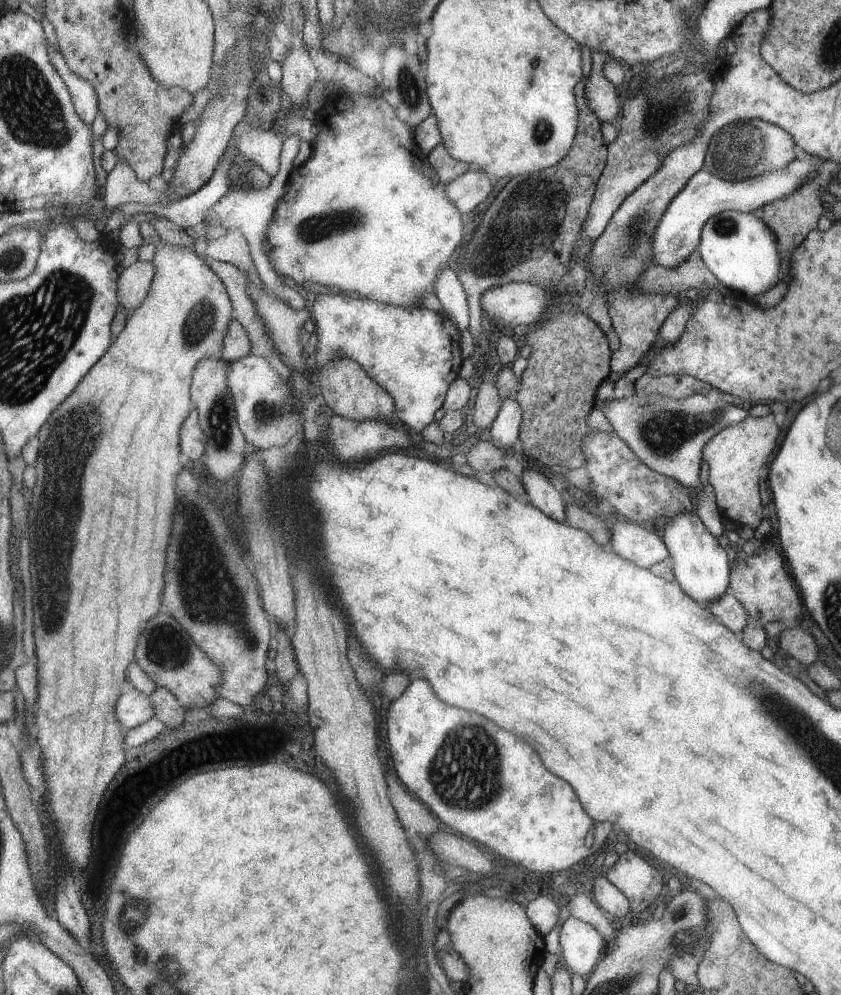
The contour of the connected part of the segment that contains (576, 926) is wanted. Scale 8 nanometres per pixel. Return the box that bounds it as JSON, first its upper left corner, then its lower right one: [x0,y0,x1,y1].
[560,916,605,978]

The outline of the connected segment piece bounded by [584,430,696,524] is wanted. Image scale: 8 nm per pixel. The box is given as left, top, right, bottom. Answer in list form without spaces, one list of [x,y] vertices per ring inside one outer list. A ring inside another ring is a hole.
[[[615,432],[593,433],[584,442],[584,467],[589,470],[591,489],[587,491],[598,498],[605,508],[622,514],[628,521],[638,524],[649,518],[675,517],[679,512],[696,509],[694,492],[672,477],[653,471],[636,456],[636,453]]]

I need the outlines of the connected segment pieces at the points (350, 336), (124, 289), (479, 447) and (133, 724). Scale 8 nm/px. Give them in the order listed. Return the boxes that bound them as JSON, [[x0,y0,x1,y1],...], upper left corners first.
[[311,292,462,432],[119,260,156,318],[467,440,506,479],[117,688,155,731]]

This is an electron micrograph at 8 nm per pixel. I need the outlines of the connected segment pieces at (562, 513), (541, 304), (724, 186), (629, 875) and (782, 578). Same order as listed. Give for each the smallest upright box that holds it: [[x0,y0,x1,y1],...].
[[523,467,566,522],[481,283,553,332],[651,158,818,268],[603,850,664,912],[726,543,802,629]]

